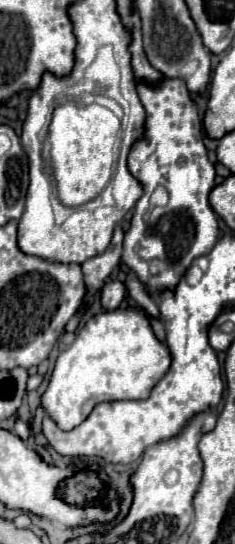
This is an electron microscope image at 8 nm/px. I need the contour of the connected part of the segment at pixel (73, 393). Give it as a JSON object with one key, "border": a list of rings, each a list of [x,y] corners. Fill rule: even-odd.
{"border":[[[118,308],[86,320],[72,346],[60,352],[50,384],[42,396],[46,416],[62,430],[78,426],[98,402],[108,400],[144,400],[162,376],[168,372],[172,356],[152,332],[144,310]]]}

